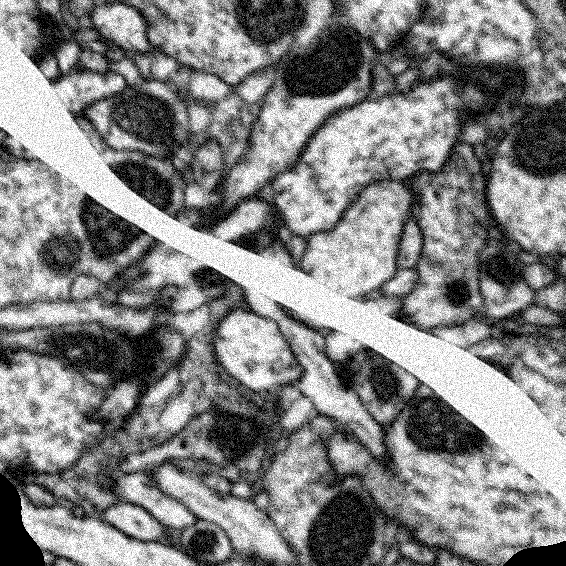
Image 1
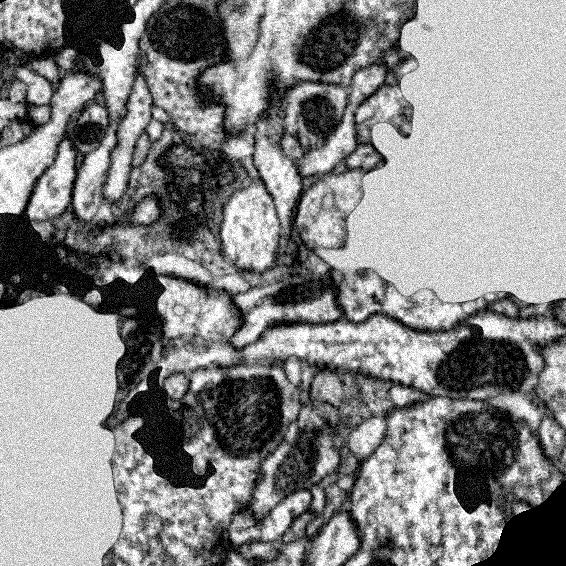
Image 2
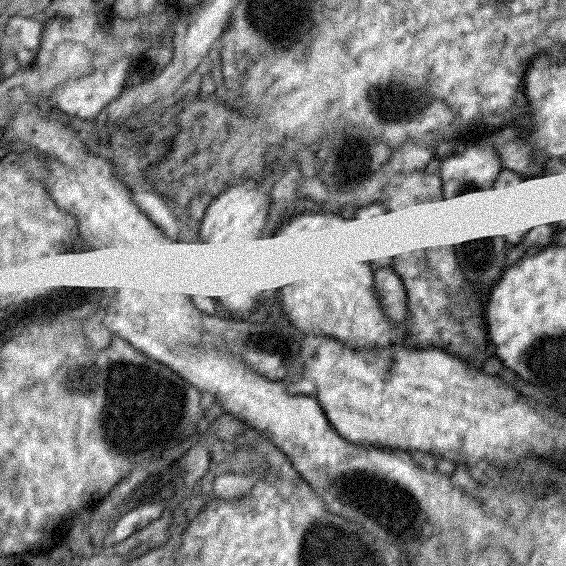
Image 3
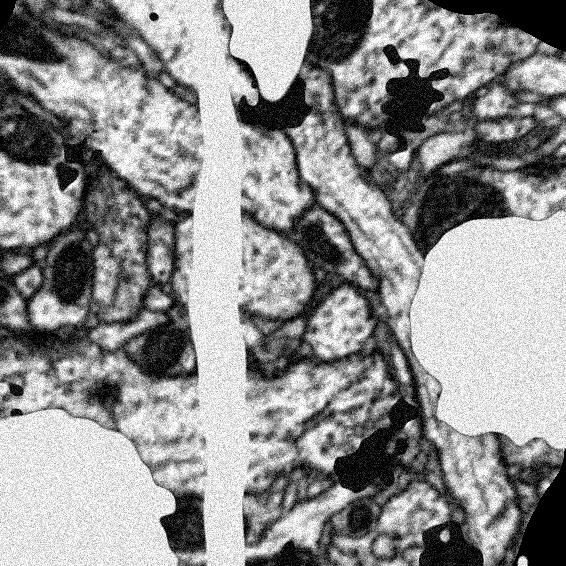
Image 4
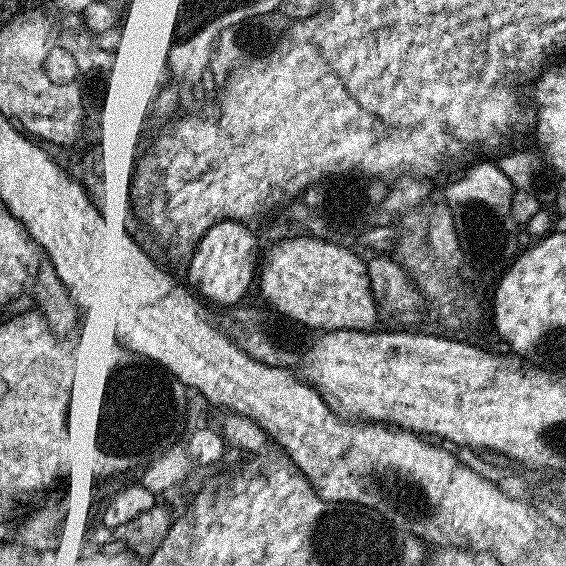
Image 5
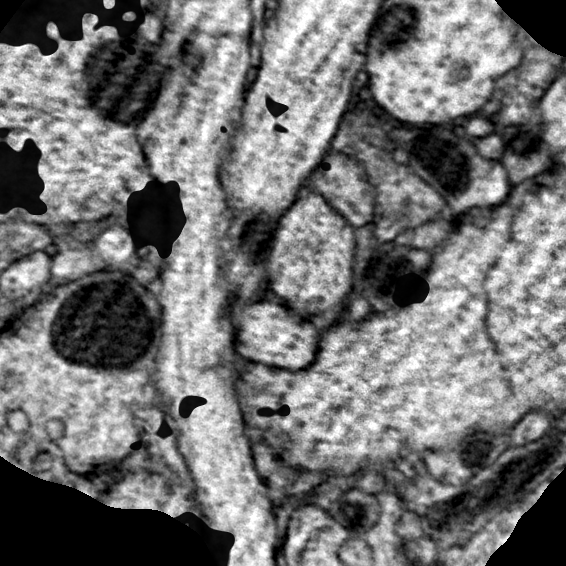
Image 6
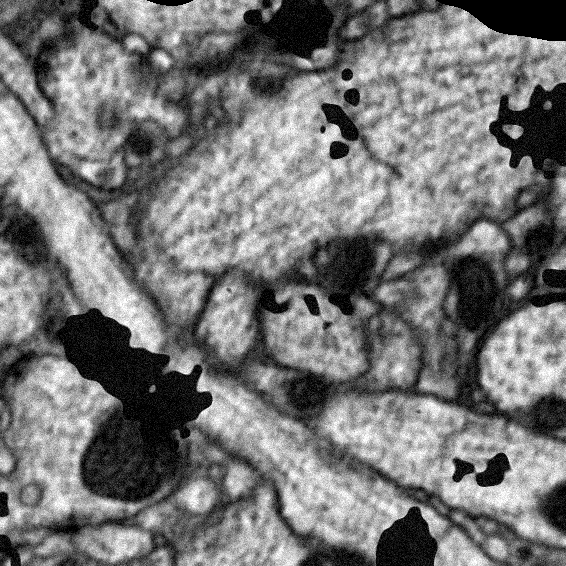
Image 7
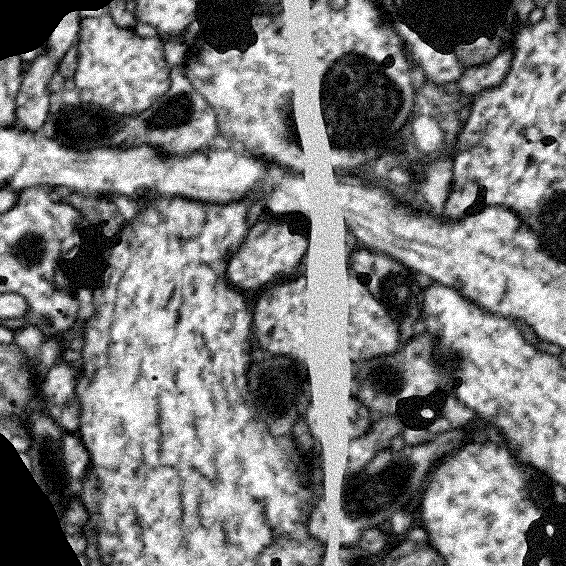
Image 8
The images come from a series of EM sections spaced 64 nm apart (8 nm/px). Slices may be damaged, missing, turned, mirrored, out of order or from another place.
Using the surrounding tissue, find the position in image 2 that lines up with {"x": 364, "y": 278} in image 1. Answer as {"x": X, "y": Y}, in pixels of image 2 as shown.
{"x": 341, "y": 188}

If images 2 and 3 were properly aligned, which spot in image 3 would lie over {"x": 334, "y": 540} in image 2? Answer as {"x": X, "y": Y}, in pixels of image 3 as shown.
{"x": 156, "y": 565}

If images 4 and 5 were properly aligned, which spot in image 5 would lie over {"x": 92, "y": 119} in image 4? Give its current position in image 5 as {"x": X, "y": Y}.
{"x": 502, "y": 387}

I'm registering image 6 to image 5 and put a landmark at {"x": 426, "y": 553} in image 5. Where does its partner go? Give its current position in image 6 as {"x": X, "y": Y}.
{"x": 152, "y": 15}

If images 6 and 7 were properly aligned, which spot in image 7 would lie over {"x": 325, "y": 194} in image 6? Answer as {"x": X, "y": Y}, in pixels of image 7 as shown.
{"x": 374, "y": 364}

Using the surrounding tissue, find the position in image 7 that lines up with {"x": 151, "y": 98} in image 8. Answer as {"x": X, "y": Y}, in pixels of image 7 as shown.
{"x": 34, "y": 311}

